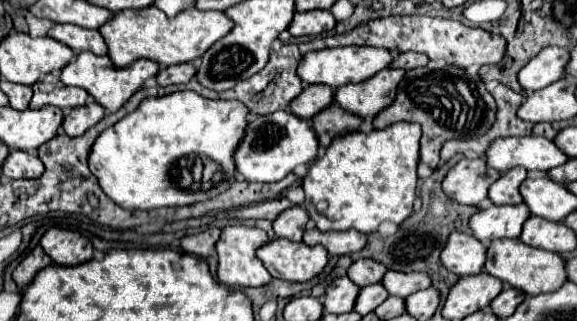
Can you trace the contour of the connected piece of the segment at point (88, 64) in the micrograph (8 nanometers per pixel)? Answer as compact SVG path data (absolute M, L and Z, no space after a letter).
M79 52L73 62L61 70L61 80L67 86L79 86L87 90L107 112L117 112L141 86L147 78L157 76L159 64L153 60L137 60L125 68L113 66L109 56L95 56L93 52Z

